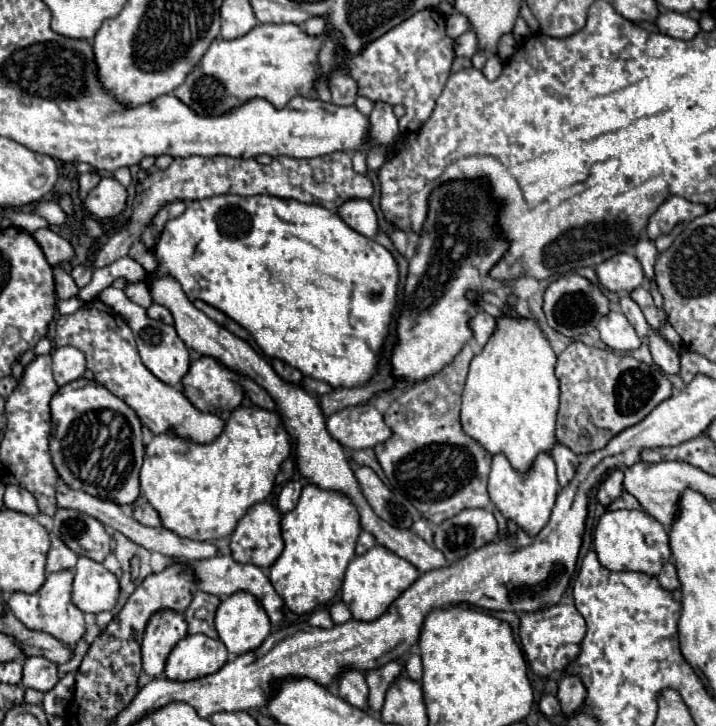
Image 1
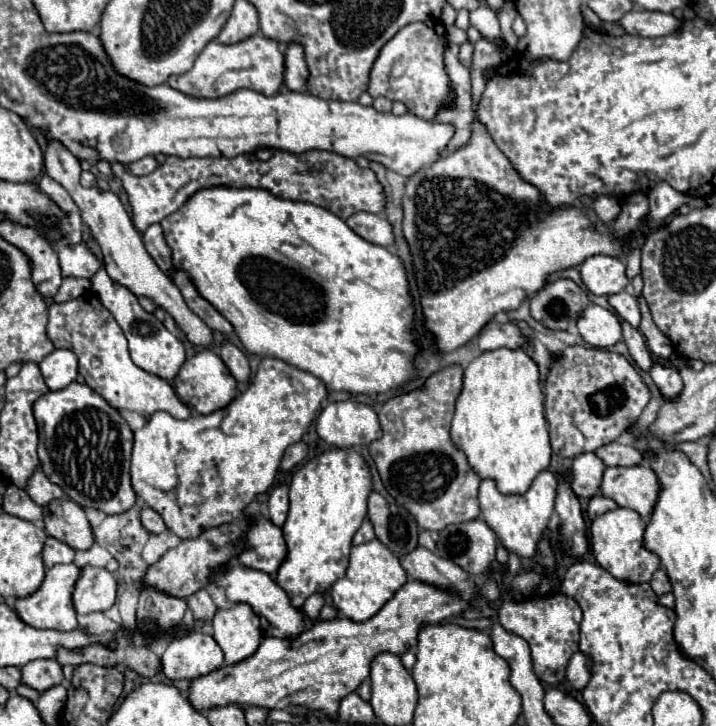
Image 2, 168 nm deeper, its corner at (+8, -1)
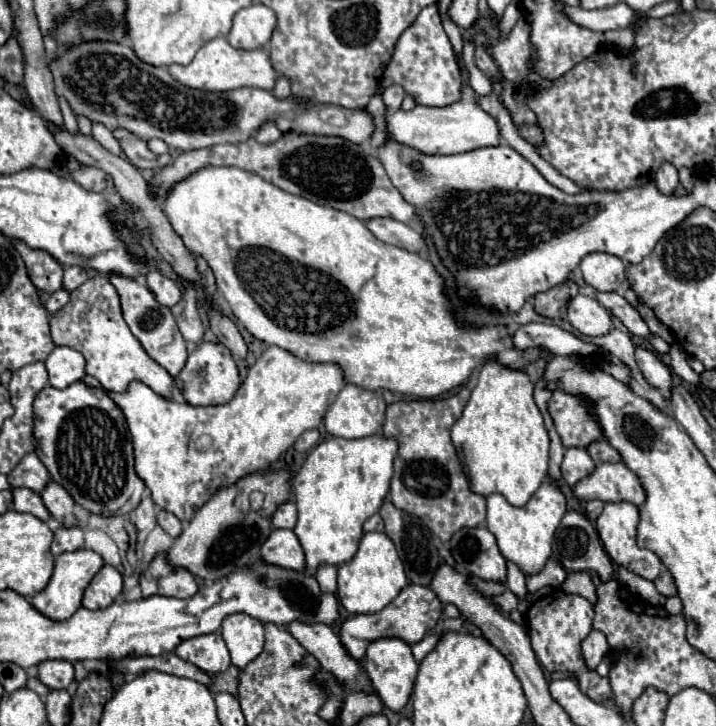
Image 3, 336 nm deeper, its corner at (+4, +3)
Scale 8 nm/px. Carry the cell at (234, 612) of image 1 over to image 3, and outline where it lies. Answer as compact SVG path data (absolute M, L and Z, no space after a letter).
M245 613L225 617L221 635L231 653L231 663L239 669L243 669L263 651L263 623Z

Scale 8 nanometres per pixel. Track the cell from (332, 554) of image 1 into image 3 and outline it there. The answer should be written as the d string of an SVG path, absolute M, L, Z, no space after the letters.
M381 435L363 439L327 439L313 447L293 479L299 519L295 535L305 551L305 571L315 573L321 565L349 563L363 537L363 523L379 511L393 475L397 443Z

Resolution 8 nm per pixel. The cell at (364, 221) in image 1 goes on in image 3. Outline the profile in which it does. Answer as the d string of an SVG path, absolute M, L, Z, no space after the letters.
M375 217L375 219L369 219L365 225L383 243L389 243L389 245L413 251L413 253L425 251L425 243L423 243L421 233L413 231L405 223L399 223L389 217Z

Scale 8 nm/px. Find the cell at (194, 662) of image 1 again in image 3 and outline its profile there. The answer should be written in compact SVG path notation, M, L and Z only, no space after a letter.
M207 633L193 639L185 639L175 647L175 655L193 663L205 673L221 673L231 665L227 645L221 633Z

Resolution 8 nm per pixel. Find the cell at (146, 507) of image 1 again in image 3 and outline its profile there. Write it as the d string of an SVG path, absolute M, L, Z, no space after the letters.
M161 511L161 513L157 515L157 523L159 523L171 537L179 537L179 533L181 533L181 521L179 521L173 513Z

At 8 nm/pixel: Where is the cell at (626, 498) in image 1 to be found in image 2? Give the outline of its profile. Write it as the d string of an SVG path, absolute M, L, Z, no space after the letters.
M593 495L589 501L589 507L587 507L587 515L589 515L589 519L595 519L595 517L599 517L599 515L603 515L615 507L617 507L615 501L611 501L603 495Z

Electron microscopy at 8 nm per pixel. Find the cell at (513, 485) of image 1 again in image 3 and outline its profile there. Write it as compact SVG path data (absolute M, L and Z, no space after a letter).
M553 481L541 483L541 487L523 507L511 507L511 503L503 495L491 493L487 497L487 529L495 535L503 557L519 565L525 575L531 575L541 571L545 561L549 559L551 543L565 511L567 511L565 495Z

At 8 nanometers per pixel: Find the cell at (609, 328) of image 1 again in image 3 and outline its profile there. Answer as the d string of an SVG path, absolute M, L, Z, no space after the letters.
M573 297L567 305L567 313L571 325L587 337L601 337L611 331L611 317L607 309L603 309L603 305L599 305L599 301L595 301L593 297Z

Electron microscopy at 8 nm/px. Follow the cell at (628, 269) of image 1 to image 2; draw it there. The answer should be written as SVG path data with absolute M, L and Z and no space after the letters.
M593 255L581 265L581 279L593 295L615 295L625 289L629 279L625 277L625 265L617 257Z

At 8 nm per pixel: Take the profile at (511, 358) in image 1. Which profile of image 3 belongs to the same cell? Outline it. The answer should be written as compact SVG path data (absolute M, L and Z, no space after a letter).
M495 357L479 367L477 385L471 391L461 419L451 429L451 439L467 469L465 475L471 481L471 489L485 497L489 493L501 493L511 505L521 507L529 501L529 497L539 489L539 485L547 477L549 435L543 427L541 411L533 399L533 381L523 369L505 367Z

